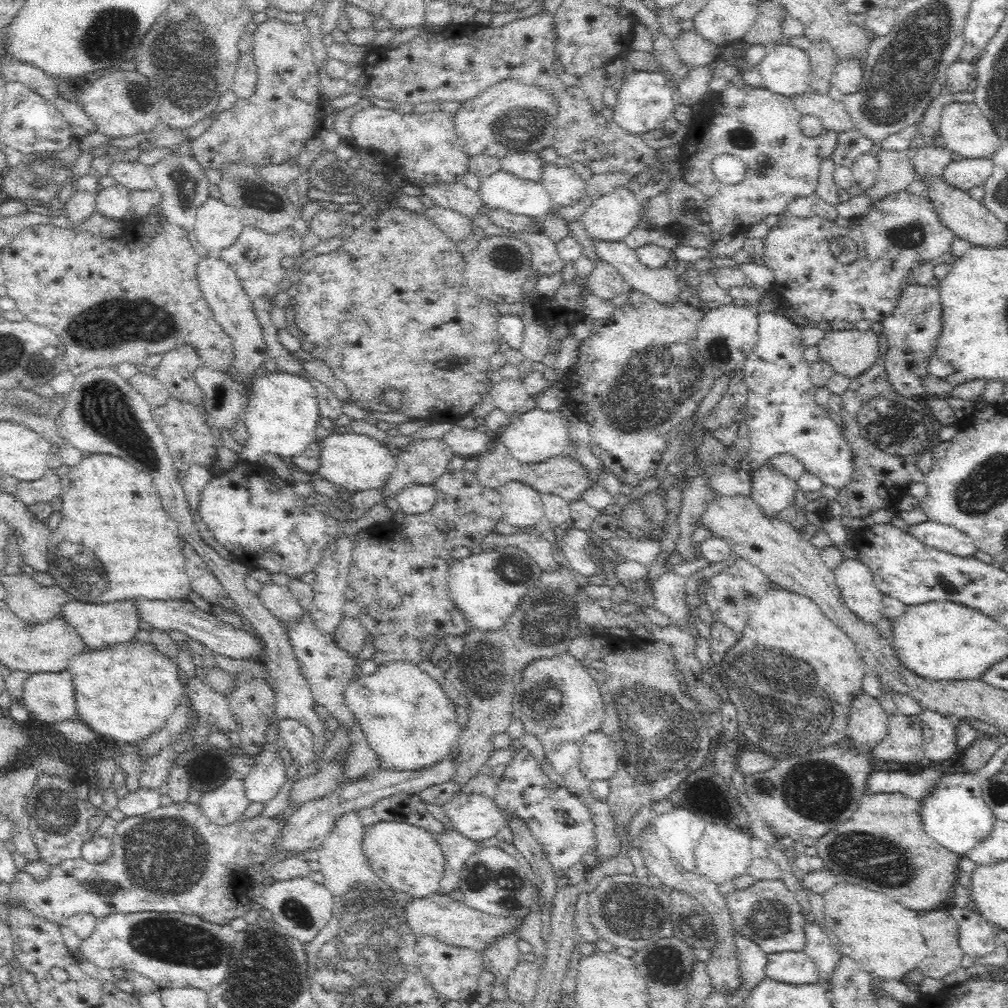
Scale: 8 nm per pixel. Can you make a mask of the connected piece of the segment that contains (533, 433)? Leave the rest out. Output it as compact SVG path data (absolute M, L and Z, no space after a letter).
M534 407L524 413L511 417L509 424L500 431L499 442L522 463L536 464L566 453L570 432L558 412L546 412Z

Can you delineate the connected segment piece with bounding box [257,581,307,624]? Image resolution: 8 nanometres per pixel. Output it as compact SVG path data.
M274 581L262 583L262 588L257 593L259 600L265 605L265 608L270 611L281 624L298 620L300 614L305 614L305 611L297 599L289 592L286 585L279 585Z

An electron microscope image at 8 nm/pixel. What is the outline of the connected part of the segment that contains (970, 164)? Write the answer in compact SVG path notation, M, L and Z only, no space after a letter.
M989 158L962 159L945 166L940 178L952 187L967 191L974 186L982 186L992 174L992 168L993 160Z

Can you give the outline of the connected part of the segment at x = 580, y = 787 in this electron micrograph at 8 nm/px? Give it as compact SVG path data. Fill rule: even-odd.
M568 653L533 660L522 671L520 682L514 691L513 717L524 723L526 733L533 734L540 740L545 757L552 763L556 774L561 774L564 786L590 807L595 819L597 857L611 859L618 856L621 842L614 815L606 800L599 801L592 797L588 789L590 780L582 774L579 767L584 736L600 729L604 718L604 703L594 679Z

